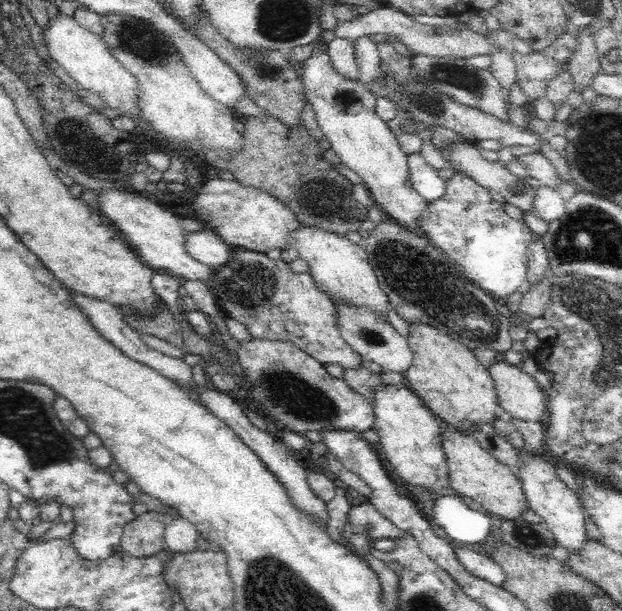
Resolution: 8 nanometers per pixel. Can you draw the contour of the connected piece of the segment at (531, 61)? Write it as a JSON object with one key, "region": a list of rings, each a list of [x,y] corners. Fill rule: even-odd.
{"region":[[[513,50],[511,53],[515,61],[517,80],[529,100],[545,97],[546,88],[551,79],[563,69],[568,70],[567,63],[557,62],[543,52],[533,51],[531,54],[519,54]]]}

